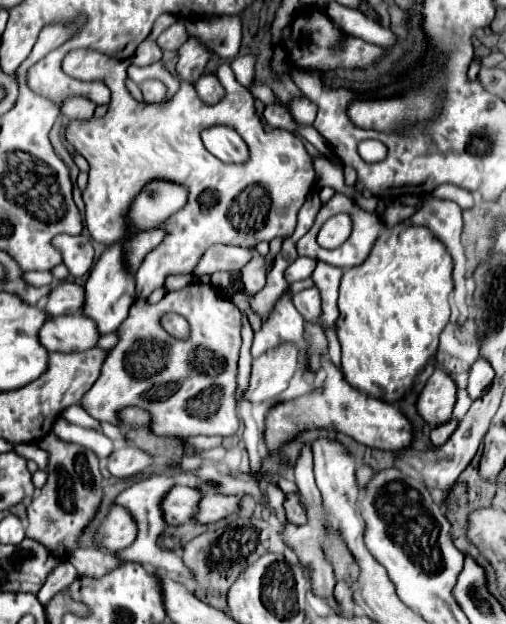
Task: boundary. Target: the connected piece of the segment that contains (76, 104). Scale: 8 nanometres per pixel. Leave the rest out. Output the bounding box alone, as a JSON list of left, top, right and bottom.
[61,97,93,119]

